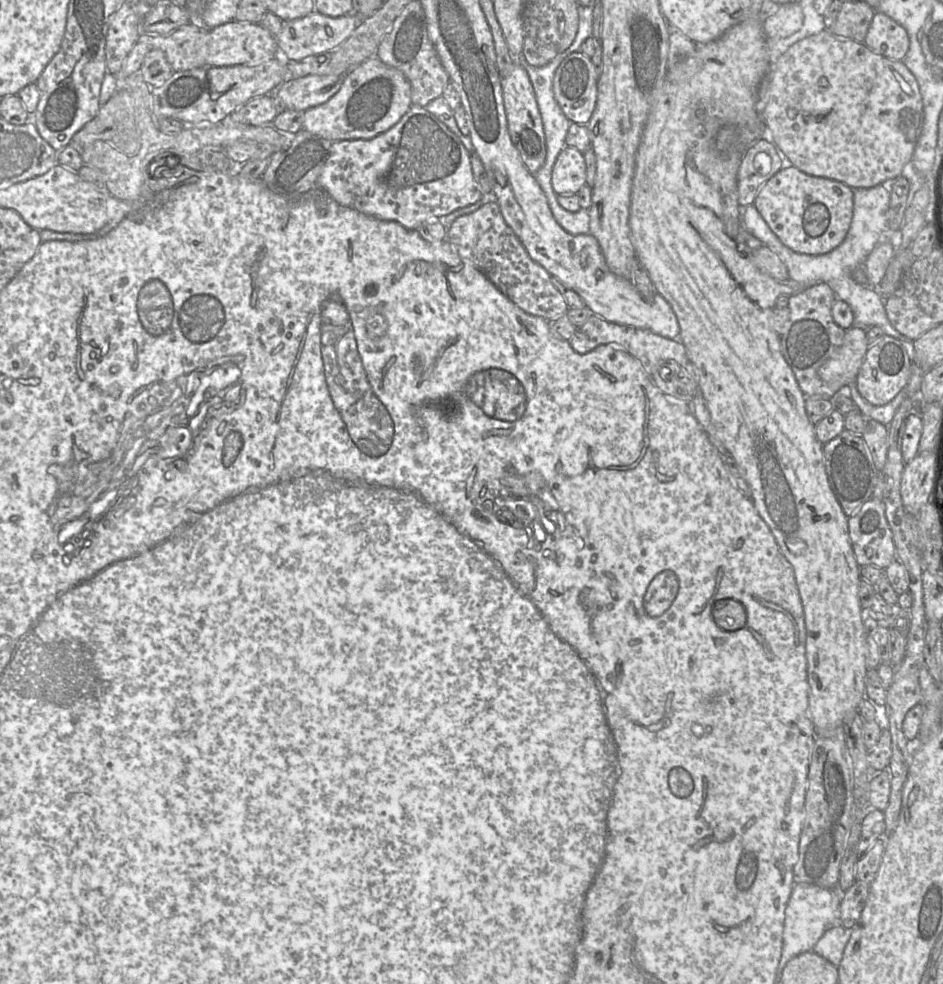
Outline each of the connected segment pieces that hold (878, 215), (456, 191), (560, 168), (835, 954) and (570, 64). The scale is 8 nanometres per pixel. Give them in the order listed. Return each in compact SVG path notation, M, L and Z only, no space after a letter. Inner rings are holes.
M883 185L872 188L852 189L853 217L848 233L838 247L825 254L798 253L785 246L770 229L754 204L746 207L742 216L742 224L747 231L780 257L787 267L791 280L799 282L805 287L811 287L821 282L827 283L835 292L836 299L846 302L851 307L854 313L854 324L852 327L861 327L863 329L871 327L881 328L887 336L896 338L905 345L913 363L914 341L899 333L891 325L884 308L885 299L878 292L863 287L850 277L852 269L864 265L865 260L877 245L880 237L887 236L889 233L887 212L890 204L890 194Z
M412 104L408 112L392 128L371 139L341 140L332 142L329 157L318 178L318 187L325 190L339 205L352 208L367 216L383 221L393 221L409 230L417 230L423 223L438 220L458 209L477 203L482 193L474 179L471 166L471 153L443 122L425 108Z
M565 146L555 161L551 181L557 195L577 195L579 189L586 184L584 154L574 147Z
M833 924L816 942L812 951L838 967L850 937L851 929L847 929L840 924Z
M577 51L556 69L552 90L558 105L571 123L587 125L597 102L599 69Z

